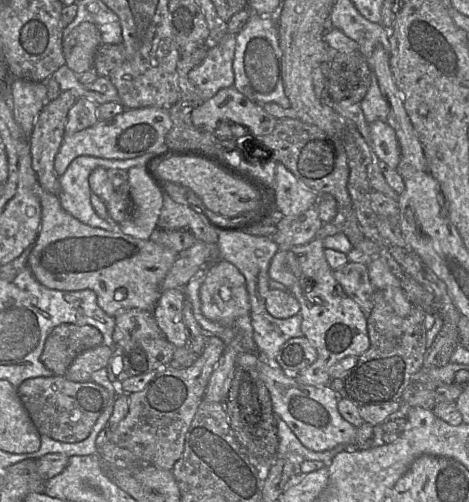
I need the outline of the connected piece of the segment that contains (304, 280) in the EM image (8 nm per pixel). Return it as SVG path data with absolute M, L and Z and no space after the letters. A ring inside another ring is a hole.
M315 237L309 243L279 248L269 266L269 277L283 284L300 305L301 331L317 351L317 359L293 376L310 386L328 386L329 369L347 356L360 356L370 347L367 314L344 291L333 275L324 256L323 239Z

